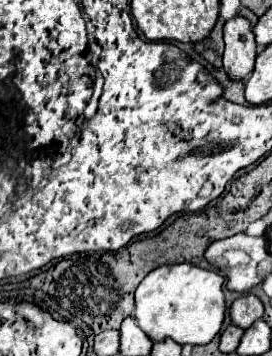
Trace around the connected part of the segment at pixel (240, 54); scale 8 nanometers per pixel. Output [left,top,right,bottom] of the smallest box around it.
[223,16,255,80]

